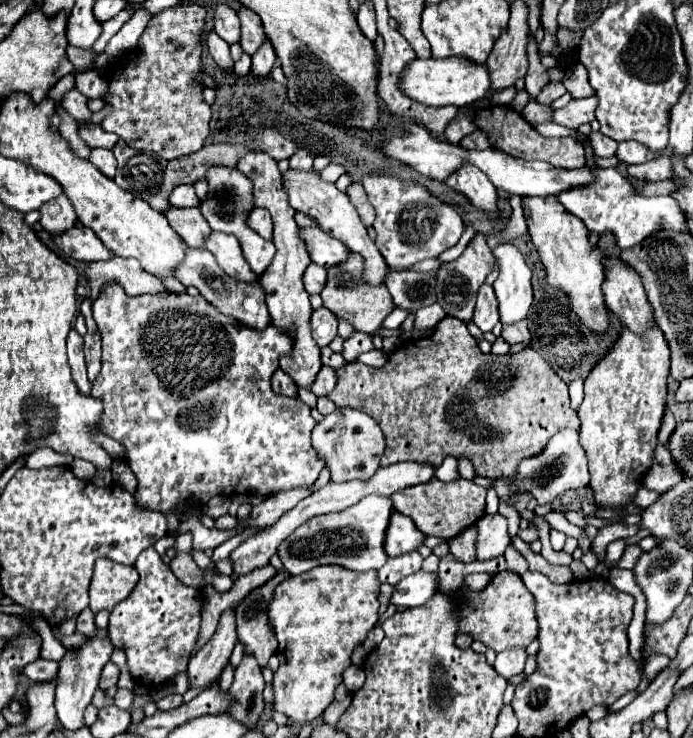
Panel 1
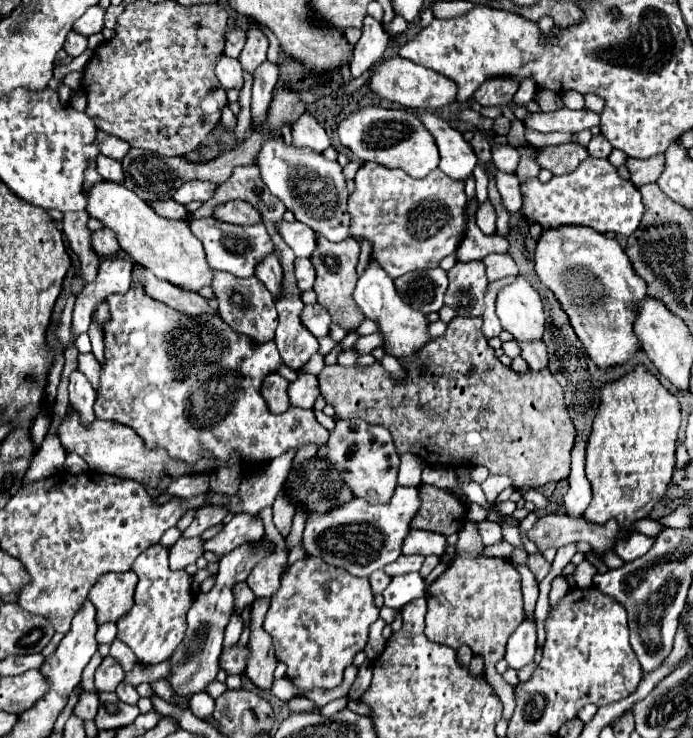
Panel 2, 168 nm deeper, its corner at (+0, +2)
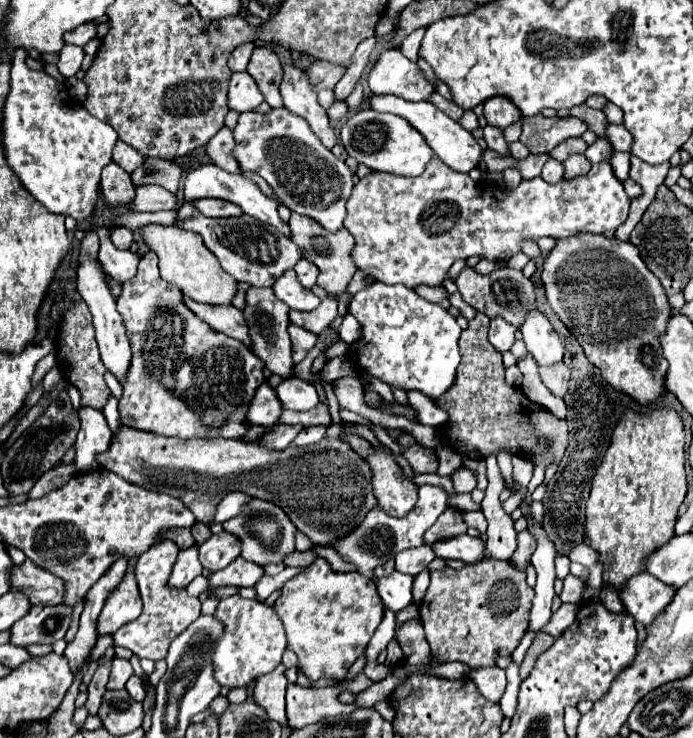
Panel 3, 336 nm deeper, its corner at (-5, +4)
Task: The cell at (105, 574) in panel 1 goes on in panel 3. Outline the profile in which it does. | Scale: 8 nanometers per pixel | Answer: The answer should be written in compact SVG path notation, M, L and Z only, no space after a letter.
M136 559L129 562L125 577L111 591L97 621L99 635L113 635L119 627L123 627L125 623L141 615L141 595L139 595L137 579L135 579L135 564Z

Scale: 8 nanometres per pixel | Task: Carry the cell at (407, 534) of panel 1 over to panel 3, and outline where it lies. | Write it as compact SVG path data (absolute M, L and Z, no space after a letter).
M457 535L451 539L431 543L431 549L441 559L461 559L465 563L477 563L485 559L485 545L471 535Z

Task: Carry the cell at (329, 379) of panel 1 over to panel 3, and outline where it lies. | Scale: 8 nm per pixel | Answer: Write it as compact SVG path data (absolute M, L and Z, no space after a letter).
M299 377L283 379L281 385L277 387L277 395L283 407L293 409L293 411L309 411L319 405L317 389L313 387L313 383Z

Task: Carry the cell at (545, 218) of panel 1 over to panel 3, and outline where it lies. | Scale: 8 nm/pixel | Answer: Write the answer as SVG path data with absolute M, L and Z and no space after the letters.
M591 233L571 235L571 239L557 239L555 247L543 263L541 281L549 305L569 327L569 331L577 337L585 351L585 357L601 371L603 379L611 387L621 393L627 393L641 405L655 401L663 393L667 361L661 357L659 337L663 335L663 327L673 311L667 303L659 279L645 267L633 243L607 239L603 235Z

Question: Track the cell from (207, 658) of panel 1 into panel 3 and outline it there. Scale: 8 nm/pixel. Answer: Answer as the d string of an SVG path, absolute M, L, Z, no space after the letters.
M243 557L235 559L229 567L225 567L223 571L215 571L211 573L209 580L209 589L202 593L198 598L203 603L208 597L212 589L223 586L223 581L235 581L233 585L237 587L255 587L255 583L263 577L263 567L251 561L245 561Z

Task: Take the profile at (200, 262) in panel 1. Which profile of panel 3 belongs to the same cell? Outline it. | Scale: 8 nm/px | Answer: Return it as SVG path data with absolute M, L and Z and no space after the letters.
M249 287L245 295L243 315L249 327L249 337L253 345L253 353L265 361L271 373L281 375L283 379L293 375L293 361L291 361L291 341L287 335L289 325L289 307L275 299L271 287Z

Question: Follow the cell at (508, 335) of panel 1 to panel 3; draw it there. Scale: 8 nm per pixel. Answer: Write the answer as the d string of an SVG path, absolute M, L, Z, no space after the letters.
M559 361L559 363L555 363L555 365L539 367L539 375L541 375L541 381L549 387L549 391L555 393L557 397L563 397L563 395L567 393L569 369L565 367L563 361Z

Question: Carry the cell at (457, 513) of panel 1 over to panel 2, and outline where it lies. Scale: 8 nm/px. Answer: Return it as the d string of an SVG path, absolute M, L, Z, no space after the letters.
M420 485L418 491L422 497L422 509L412 521L414 529L424 529L448 537L464 527L466 507L452 493L432 485Z

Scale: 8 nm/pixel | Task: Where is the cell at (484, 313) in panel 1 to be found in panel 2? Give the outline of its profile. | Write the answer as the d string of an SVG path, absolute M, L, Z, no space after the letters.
M510 276L502 280L490 282L488 287L488 293L486 293L486 311L482 315L484 319L484 325L482 325L482 331L484 331L484 337L486 339L492 339L492 337L498 337L502 333L502 325L498 321L498 315L494 311L494 303L496 303L496 293L498 289L505 285L511 284L515 280L515 276Z

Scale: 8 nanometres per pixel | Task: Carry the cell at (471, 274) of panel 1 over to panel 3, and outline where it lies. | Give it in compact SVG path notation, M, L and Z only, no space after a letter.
M465 267L457 279L455 285L459 289L459 293L463 295L463 299L475 307L477 311L485 313L487 317L495 317L495 315L505 315L505 319L509 323L513 323L515 327L519 327L519 323L523 321L523 311L529 311L531 307L535 307L535 291L533 291L533 281L523 277L521 271L515 271L511 267L503 267L503 269L495 269L489 275L481 275L477 273L473 267Z

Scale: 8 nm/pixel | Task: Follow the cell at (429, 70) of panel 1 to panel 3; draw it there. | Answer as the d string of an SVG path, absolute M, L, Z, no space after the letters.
M399 49L383 51L369 73L369 89L375 95L397 95L407 101L425 101L435 85Z

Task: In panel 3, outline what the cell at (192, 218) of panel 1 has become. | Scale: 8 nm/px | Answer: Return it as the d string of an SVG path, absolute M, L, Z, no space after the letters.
M137 187L135 195L135 211L163 211L163 209L179 209L179 201L175 195L163 191L163 187Z

